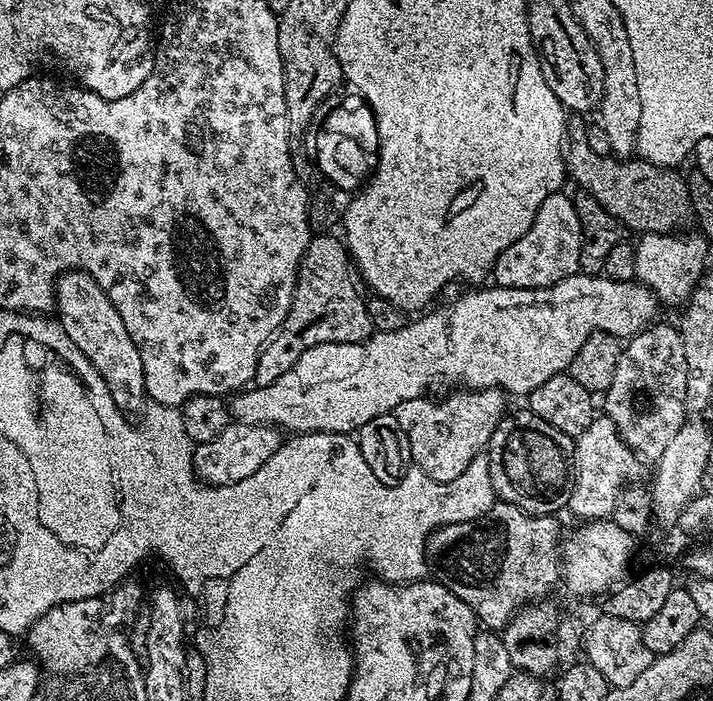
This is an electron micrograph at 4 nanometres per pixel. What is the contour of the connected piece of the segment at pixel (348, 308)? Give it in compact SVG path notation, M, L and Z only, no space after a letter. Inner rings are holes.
M316 234L306 246L300 269L296 271L294 298L290 310L276 335L265 344L256 363L255 387L270 386L286 374L302 358L310 346L338 342L339 344L363 344L374 329L370 322L365 297L356 289L352 258L339 235Z

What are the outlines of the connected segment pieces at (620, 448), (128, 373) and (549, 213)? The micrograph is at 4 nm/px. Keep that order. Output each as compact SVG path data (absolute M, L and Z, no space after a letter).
M597 415L582 435L574 440L574 479L572 481L572 497L568 500L567 511L581 516L581 521L602 520L613 515L613 505L627 485L639 481L642 461L621 436L619 430L609 416Z
M69 270L56 279L56 307L60 325L66 330L70 342L90 358L94 370L102 374L102 382L110 390L110 396L125 414L139 413L146 404L144 390L144 371L142 354L134 346L134 338L126 334L126 325L122 323L122 314L114 310L114 302L94 282L90 274L79 270Z
M563 191L550 192L538 206L534 222L518 242L511 244L494 265L495 283L501 288L552 288L567 276L580 272L580 251L584 245L584 227L580 224L574 200Z

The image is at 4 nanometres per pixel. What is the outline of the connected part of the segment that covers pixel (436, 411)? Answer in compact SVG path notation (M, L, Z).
M498 388L452 390L445 396L445 400L428 400L424 396L403 400L394 413L398 426L406 430L413 465L443 484L462 475L466 466L487 449L498 422L506 415L506 396Z

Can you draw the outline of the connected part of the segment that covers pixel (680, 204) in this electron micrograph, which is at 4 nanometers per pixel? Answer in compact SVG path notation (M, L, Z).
M580 114L571 115L568 119L564 154L564 167L567 177L572 179L589 194L597 204L600 204L611 219L622 222L626 227L636 231L636 234L645 232L664 233L679 231L692 218L692 203L689 202L689 190L685 177L676 173L675 169L658 167L648 160L639 158L605 157L596 154L589 148L588 124Z

